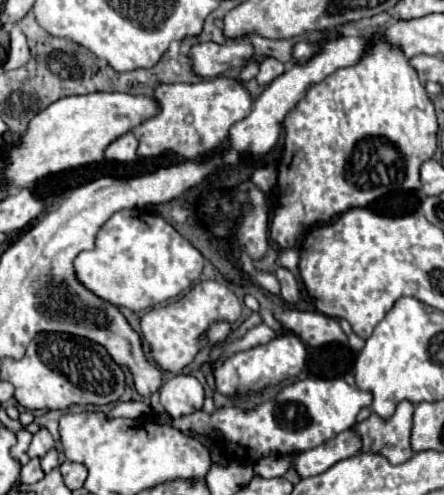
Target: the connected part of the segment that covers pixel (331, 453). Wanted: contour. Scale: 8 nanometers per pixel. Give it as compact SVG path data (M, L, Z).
M349 429L349 431L343 431L337 437L329 439L325 445L297 453L291 463L293 463L293 469L299 473L299 477L305 479L305 477L327 471L331 465L335 465L341 459L357 455L359 449L361 449L359 437Z

